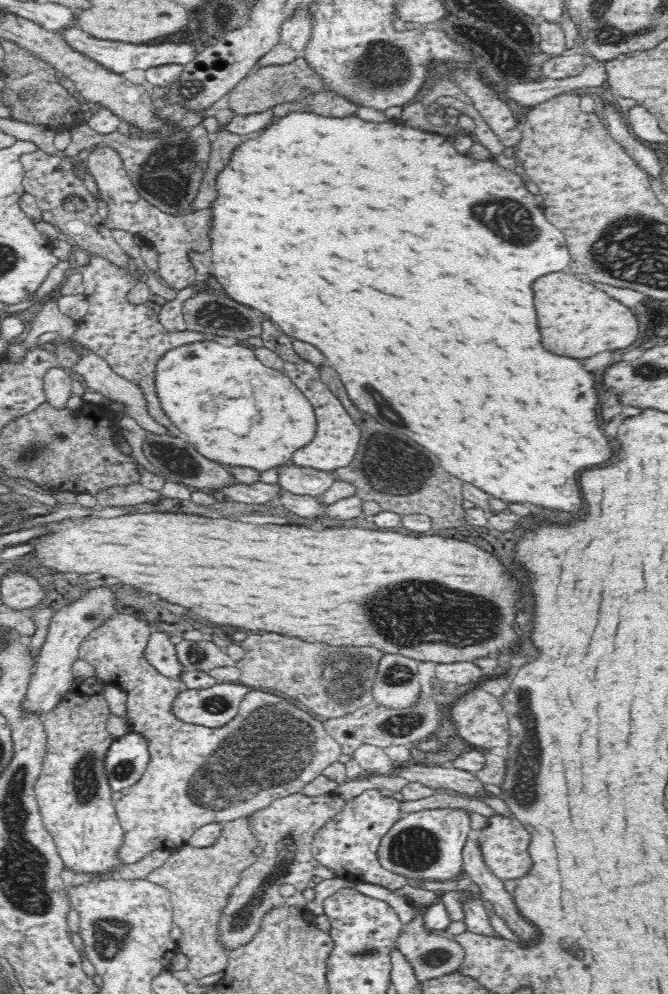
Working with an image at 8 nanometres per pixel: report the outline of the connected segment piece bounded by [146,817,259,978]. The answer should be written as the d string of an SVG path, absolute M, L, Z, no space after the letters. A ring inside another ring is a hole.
M248 817L223 822L222 826L221 836L212 846L196 848L183 845L180 852L171 852L162 865L152 869L146 876L150 882L167 888L172 894L172 920L182 930L183 936L182 940L177 941L178 952L186 955L187 969L194 978L202 978L227 967L228 950L218 941L218 920L226 908L230 890L238 884L242 872L252 866L257 857L252 850L259 844L249 828Z

